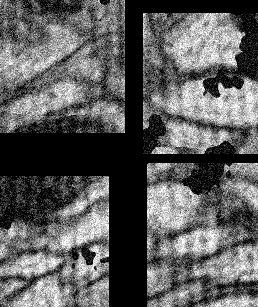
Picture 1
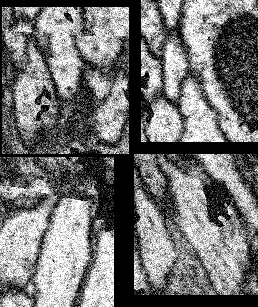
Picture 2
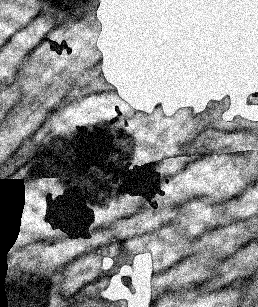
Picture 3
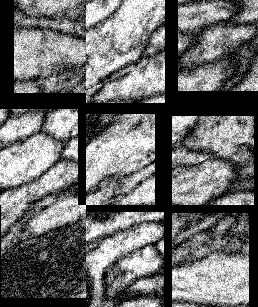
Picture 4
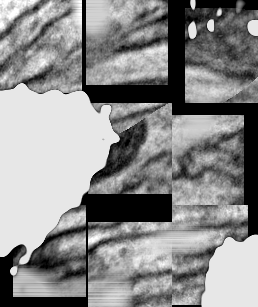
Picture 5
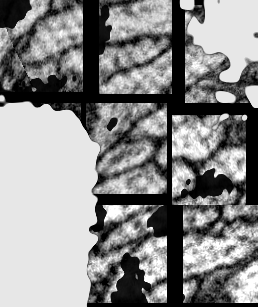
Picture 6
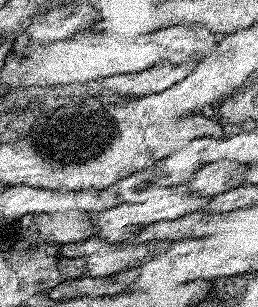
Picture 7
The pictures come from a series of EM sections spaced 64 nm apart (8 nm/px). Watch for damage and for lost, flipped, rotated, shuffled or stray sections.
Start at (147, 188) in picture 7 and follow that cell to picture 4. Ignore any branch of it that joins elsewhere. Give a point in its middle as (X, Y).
(17, 129)

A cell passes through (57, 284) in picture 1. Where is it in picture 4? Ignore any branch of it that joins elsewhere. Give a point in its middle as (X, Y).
(22, 164)

